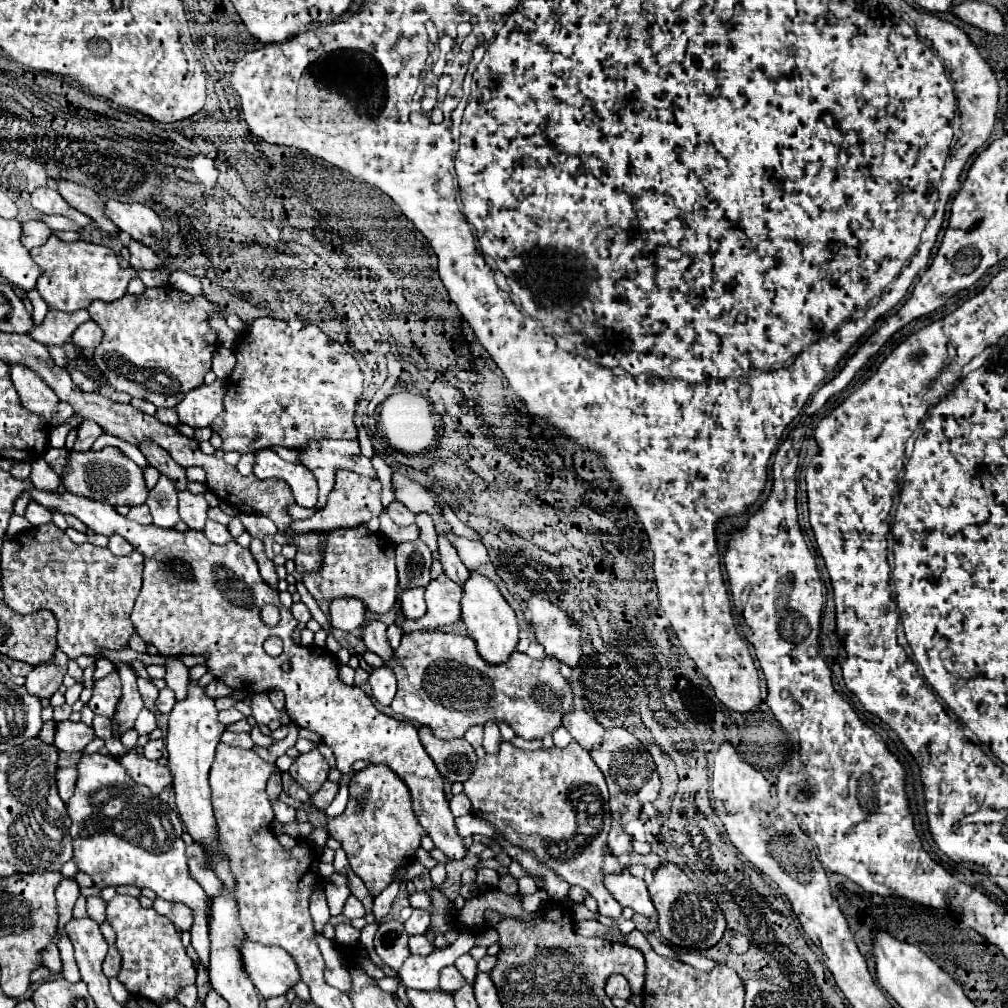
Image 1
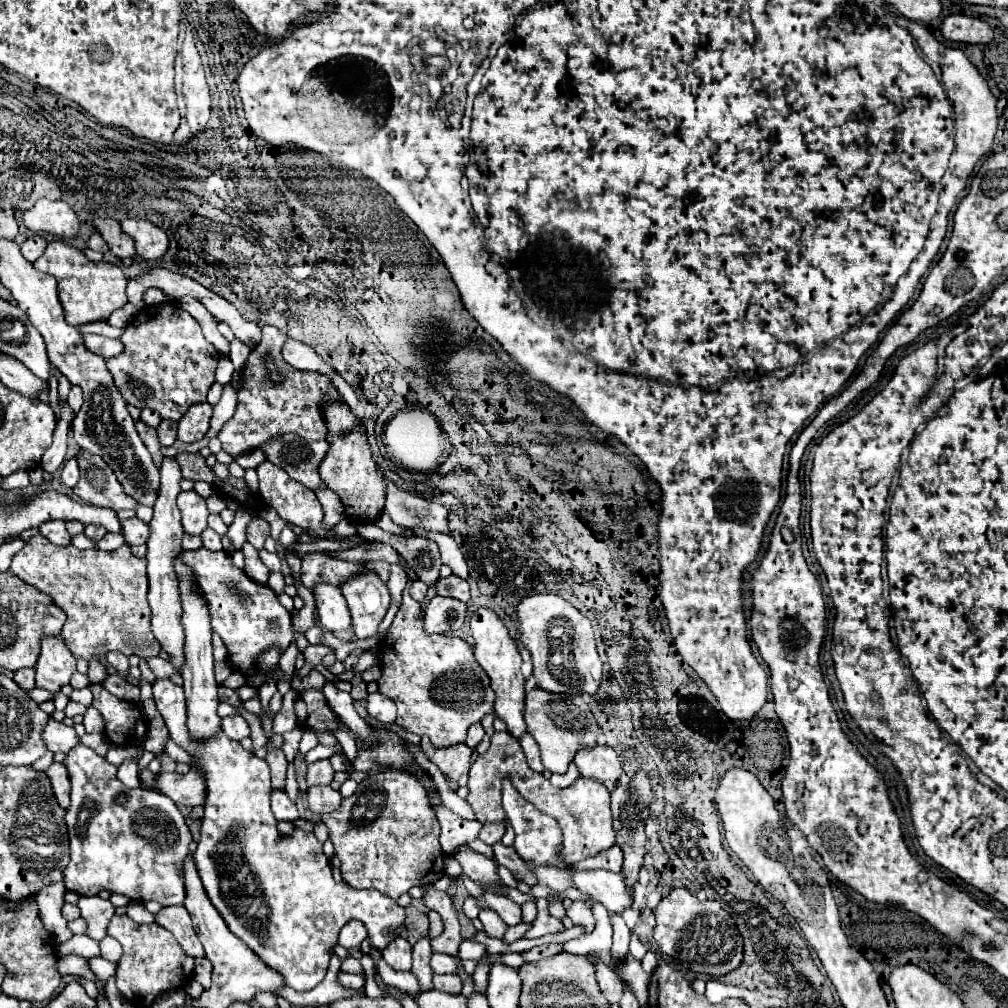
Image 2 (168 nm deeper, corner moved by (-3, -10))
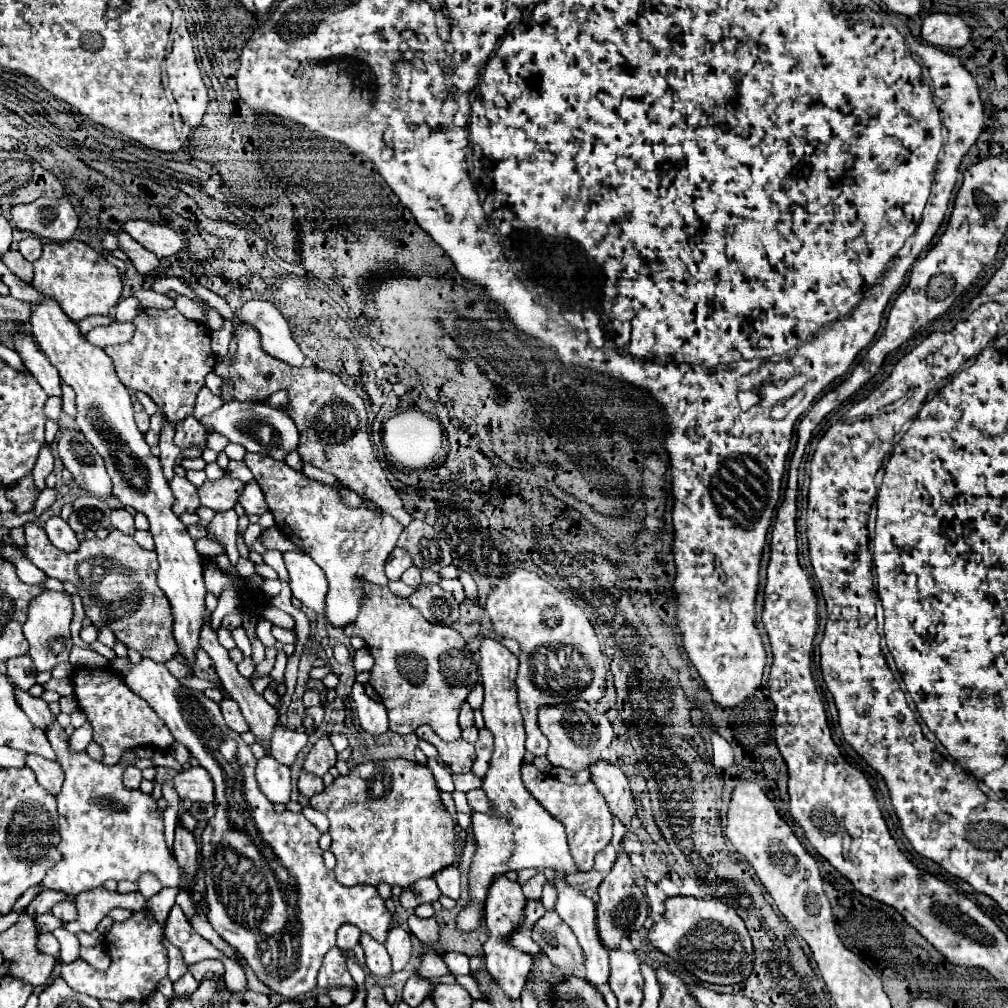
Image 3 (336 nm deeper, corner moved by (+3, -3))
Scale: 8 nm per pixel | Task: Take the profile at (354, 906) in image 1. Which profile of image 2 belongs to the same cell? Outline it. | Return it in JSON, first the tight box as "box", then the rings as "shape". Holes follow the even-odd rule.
{"box":[340,920,366,950],"shape":[[[352,920],[350,924],[346,924],[340,932],[340,944],[346,948],[346,950],[352,950],[352,948],[358,948],[366,938],[366,928],[362,922],[358,920]]]}

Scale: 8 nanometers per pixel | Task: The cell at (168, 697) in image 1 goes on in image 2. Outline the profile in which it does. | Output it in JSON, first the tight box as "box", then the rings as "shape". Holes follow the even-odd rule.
{"box":[152,678,404,992],"shape":[[[170,678],[154,680],[152,692],[158,712],[162,714],[170,730],[170,738],[174,738],[174,742],[180,748],[184,748],[190,756],[194,756],[200,770],[206,774],[208,782],[208,796],[204,804],[206,812],[202,820],[200,842],[194,856],[204,890],[210,902],[220,912],[220,916],[224,918],[224,922],[228,924],[230,932],[236,934],[268,968],[282,974],[286,986],[298,992],[312,990],[324,980],[330,958],[334,954],[334,946],[338,942],[338,932],[346,922],[354,918],[364,922],[370,946],[382,952],[396,938],[396,932],[404,922],[404,908],[400,908],[392,898],[386,898],[382,892],[376,890],[354,890],[352,886],[336,886],[332,878],[330,860],[324,856],[322,842],[314,836],[314,832],[304,832],[300,828],[294,828],[290,836],[282,836],[278,832],[276,818],[270,810],[270,768],[266,760],[244,750],[240,742],[230,740],[224,732],[218,732],[218,736],[212,736],[202,742],[192,740],[186,730],[184,692]],[[222,850],[234,850],[234,858]],[[250,872],[256,876],[258,888],[264,896],[250,896]]]}

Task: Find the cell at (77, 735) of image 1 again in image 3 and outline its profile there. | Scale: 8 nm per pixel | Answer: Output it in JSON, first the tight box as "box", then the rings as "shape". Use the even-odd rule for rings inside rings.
{"box":[16,689,54,731],"shape":[[[16,689],[16,701],[24,709],[24,713],[30,717],[32,725],[36,725],[42,731],[48,731],[48,727],[54,723],[54,715],[48,709],[48,703],[44,699],[34,699],[30,697],[28,691]]]}

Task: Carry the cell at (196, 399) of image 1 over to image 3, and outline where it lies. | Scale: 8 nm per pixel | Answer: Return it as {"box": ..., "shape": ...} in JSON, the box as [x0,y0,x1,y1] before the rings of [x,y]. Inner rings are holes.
{"box":[174,415,206,449],"shape":[[[188,415],[184,421],[178,421],[176,423],[174,443],[180,449],[186,449],[190,445],[206,447],[206,431],[204,431],[204,425],[200,425],[200,421],[194,415]]]}

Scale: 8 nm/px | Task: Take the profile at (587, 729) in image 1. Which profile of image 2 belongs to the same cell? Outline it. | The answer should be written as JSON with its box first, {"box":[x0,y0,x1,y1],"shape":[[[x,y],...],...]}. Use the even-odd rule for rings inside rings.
{"box":[574,746,624,790],"shape":[[[610,746],[584,748],[582,752],[578,752],[574,762],[584,778],[594,778],[608,790],[612,790],[624,774],[622,762],[618,760],[618,754]]]}

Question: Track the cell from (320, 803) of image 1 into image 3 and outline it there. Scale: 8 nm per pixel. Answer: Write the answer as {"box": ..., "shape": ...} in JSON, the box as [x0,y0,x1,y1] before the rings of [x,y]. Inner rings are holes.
{"box":[298,773,324,797],"shape":[[[302,773],[300,779],[298,779],[298,789],[302,795],[306,797],[312,797],[312,795],[318,795],[324,791],[324,783],[320,777],[316,775],[310,775],[310,773]]]}

